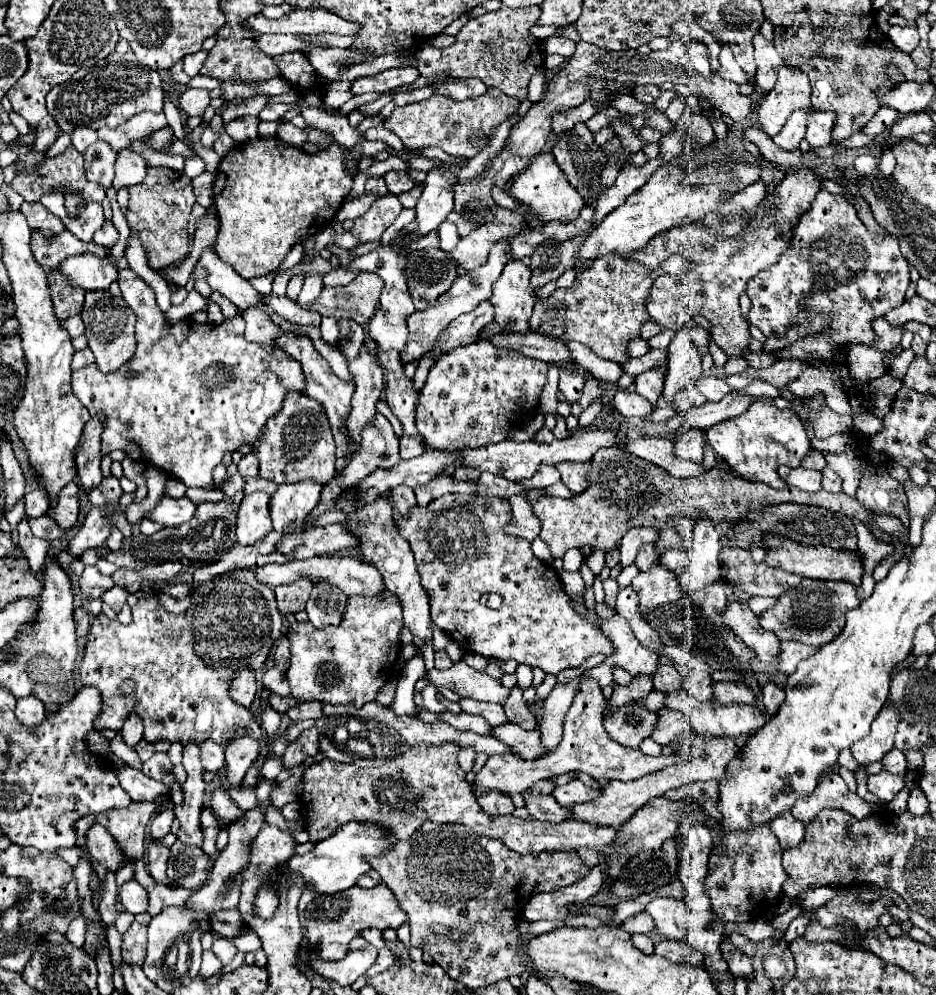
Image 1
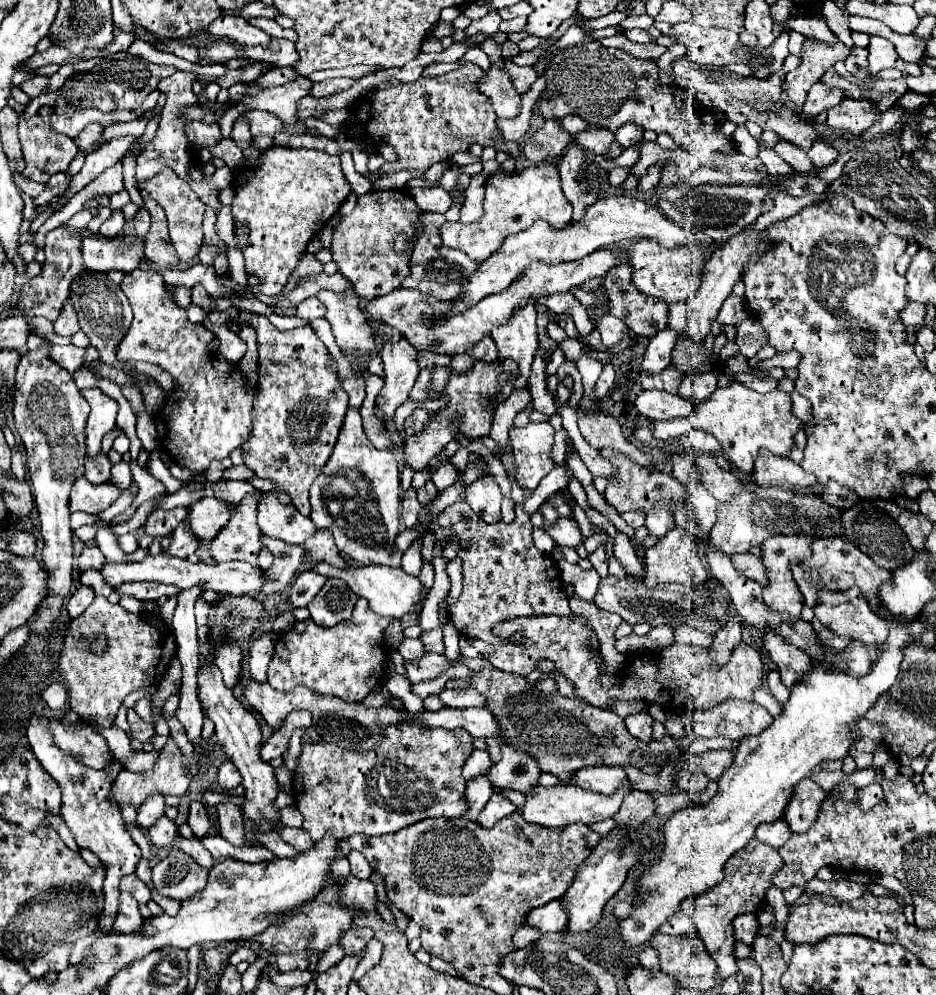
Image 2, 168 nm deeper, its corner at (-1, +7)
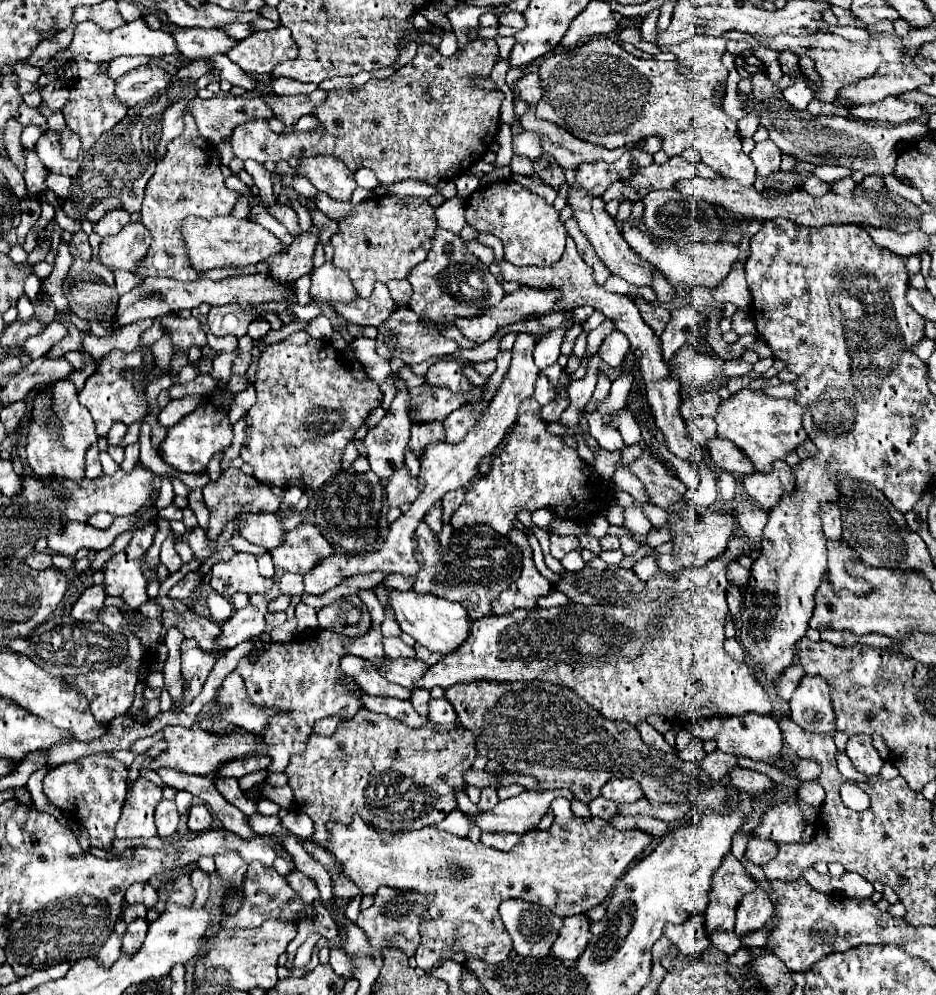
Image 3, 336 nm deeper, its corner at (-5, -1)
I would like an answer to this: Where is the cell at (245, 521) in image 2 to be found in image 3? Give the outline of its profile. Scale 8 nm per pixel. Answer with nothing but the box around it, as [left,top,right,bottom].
[211,552,273,598]

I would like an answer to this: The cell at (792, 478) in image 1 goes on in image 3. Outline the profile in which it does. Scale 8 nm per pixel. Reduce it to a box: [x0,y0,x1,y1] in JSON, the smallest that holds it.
[743,460,795,510]

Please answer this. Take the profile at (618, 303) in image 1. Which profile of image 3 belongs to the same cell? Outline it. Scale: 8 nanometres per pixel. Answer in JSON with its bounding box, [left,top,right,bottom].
[633,294,671,336]

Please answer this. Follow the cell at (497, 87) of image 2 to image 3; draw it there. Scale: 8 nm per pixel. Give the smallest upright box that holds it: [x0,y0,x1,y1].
[513,72,541,104]

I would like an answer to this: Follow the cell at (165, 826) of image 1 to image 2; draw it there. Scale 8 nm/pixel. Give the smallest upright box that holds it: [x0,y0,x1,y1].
[137,794,165,828]

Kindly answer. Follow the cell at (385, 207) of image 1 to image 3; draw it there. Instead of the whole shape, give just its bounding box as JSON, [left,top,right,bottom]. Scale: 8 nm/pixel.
[331,196,437,298]

